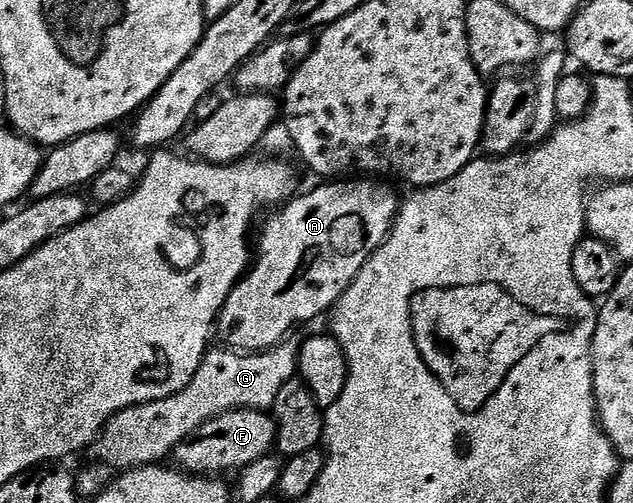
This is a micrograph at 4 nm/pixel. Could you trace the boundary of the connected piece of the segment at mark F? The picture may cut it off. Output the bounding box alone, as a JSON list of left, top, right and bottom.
[174,409,277,476]

